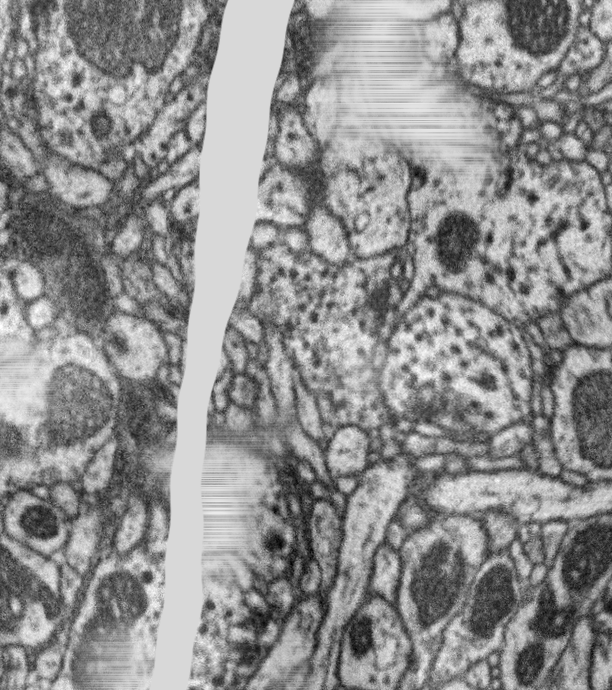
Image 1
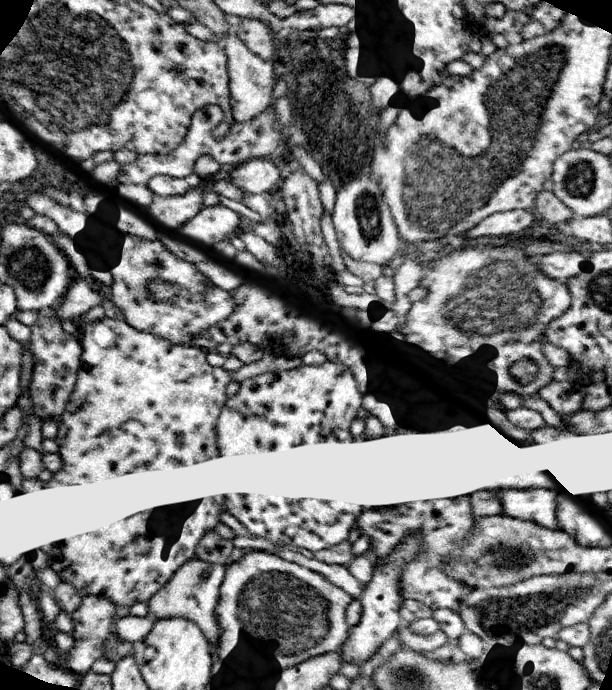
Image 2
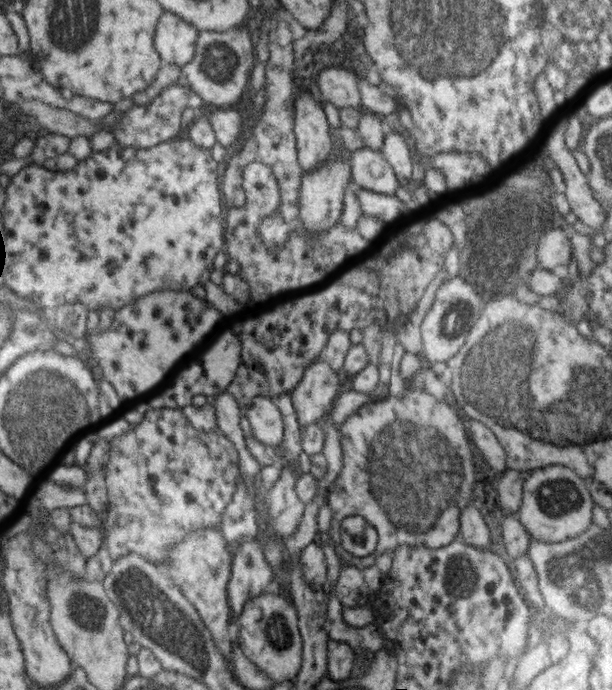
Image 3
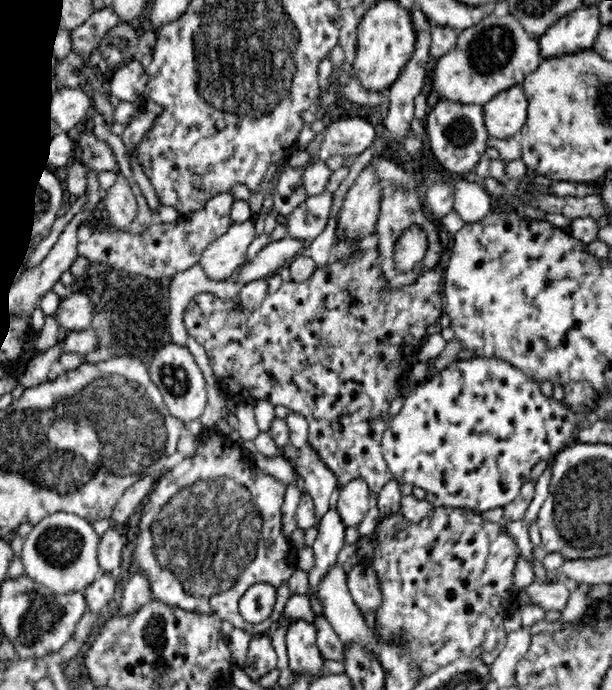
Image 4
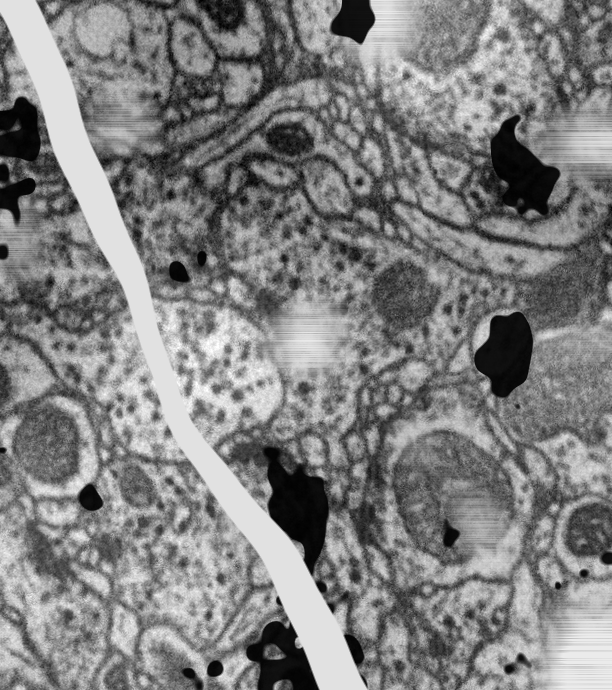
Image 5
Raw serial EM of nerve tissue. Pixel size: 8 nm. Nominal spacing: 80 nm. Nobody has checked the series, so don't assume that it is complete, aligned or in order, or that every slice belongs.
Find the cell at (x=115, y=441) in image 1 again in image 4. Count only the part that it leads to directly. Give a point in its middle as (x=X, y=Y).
(x=124, y=509)

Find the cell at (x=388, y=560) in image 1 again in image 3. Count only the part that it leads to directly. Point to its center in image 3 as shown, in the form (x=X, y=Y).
(x=251, y=575)

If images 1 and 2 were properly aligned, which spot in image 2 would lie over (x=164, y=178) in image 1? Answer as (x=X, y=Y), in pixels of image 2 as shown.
(x=203, y=183)

